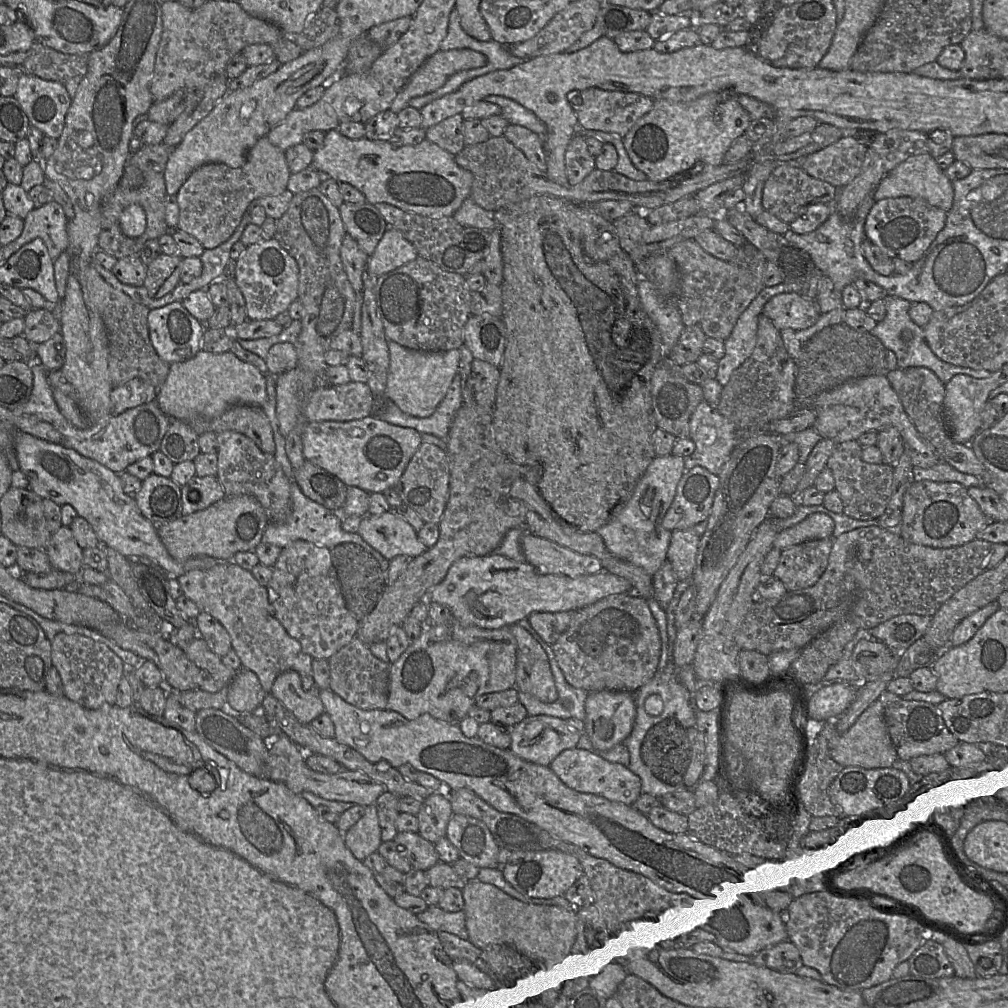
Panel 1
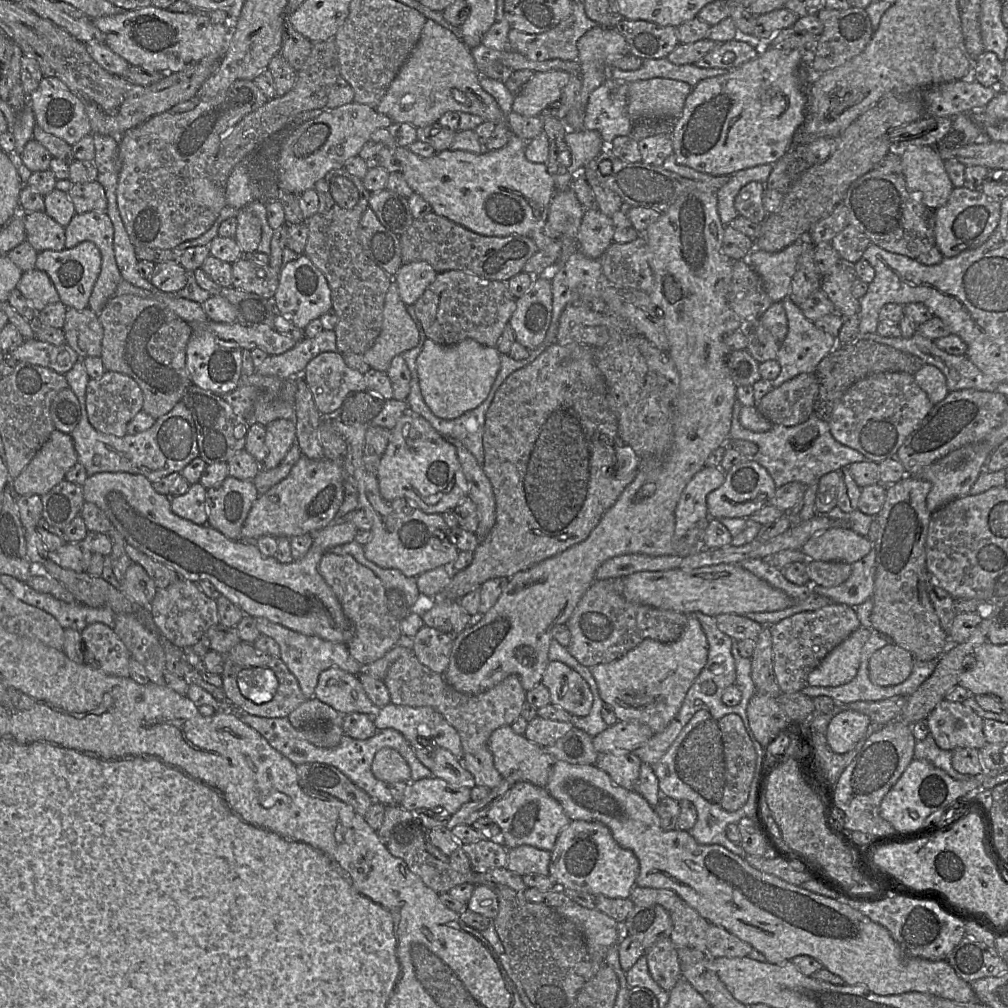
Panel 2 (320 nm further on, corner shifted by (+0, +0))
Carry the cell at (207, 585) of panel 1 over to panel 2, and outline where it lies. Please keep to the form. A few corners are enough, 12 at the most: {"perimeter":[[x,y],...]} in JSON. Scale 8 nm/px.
{"perimeter":[[262,617],[262,635],[306,698],[319,675],[333,667],[353,675],[362,665],[345,643],[305,635]]}

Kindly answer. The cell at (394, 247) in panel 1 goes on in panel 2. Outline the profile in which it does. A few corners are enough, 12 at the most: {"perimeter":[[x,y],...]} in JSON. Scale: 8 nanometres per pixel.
{"perimeter":[[402,264],[392,278],[413,306],[436,276],[430,264]]}

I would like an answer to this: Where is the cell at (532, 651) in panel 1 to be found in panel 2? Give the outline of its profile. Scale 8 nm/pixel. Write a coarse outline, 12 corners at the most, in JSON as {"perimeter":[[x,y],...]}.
{"perimeter":[[550,661],[540,684],[551,704],[590,713],[589,684],[570,666]]}

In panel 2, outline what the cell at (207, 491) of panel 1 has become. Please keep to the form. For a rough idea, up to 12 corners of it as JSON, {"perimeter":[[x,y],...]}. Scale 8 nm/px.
{"perimeter":[[228,476],[206,490],[207,525],[231,540],[259,494]]}

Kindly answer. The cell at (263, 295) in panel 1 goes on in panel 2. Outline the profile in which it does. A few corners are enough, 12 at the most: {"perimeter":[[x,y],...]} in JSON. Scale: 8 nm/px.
{"perimeter":[[305,255],[283,264],[277,315],[299,329],[332,309],[323,273]]}

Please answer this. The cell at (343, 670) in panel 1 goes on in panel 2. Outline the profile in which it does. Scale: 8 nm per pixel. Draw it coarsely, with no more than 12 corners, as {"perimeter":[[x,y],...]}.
{"perimeter":[[412,653],[382,680],[395,705],[436,708],[447,682]]}

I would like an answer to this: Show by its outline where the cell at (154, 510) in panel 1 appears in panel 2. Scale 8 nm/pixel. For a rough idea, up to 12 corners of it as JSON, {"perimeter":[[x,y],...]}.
{"perimeter":[[190,485],[170,499],[172,512],[207,525],[206,490]]}

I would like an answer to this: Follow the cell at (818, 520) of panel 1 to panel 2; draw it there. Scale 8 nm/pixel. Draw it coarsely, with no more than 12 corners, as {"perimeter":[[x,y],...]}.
{"perimeter":[[831,528],[801,551],[816,561],[852,564],[872,542],[851,529]]}

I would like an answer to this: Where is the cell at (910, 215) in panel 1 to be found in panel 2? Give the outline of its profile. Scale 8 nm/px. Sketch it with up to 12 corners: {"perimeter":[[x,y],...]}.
{"perimeter":[[954,186],[933,210],[935,246],[953,257],[983,244],[1000,202]]}

